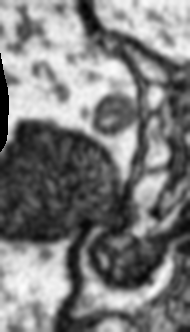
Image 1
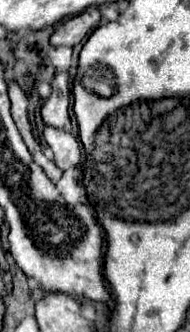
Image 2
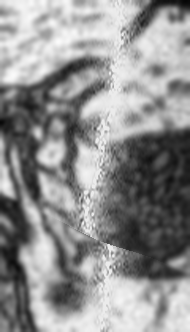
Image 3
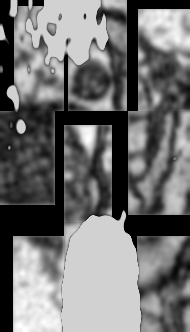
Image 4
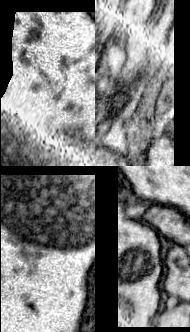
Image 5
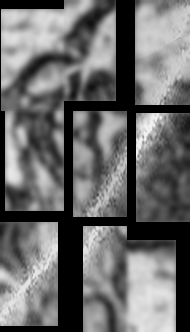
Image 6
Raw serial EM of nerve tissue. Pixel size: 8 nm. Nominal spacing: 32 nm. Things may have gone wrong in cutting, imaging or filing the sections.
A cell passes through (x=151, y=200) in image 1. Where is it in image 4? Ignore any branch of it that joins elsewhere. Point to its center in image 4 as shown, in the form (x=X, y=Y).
(x=132, y=140)

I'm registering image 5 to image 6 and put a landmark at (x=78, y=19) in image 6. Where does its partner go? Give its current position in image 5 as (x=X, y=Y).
(x=134, y=179)

